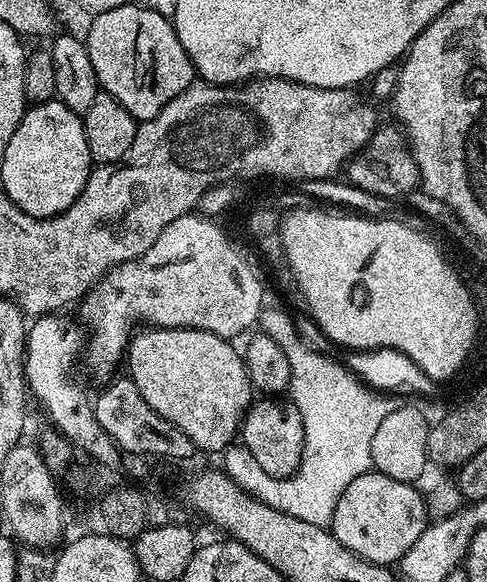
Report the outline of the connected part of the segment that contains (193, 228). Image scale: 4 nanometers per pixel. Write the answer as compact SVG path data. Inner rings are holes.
M188 214L169 222L165 230L136 260L118 264L112 272L106 272L95 287L83 297L82 323L89 329L85 340L87 368L95 376L110 377L115 367L122 365L133 330L140 326L153 328L196 328L212 332L224 338L236 338L246 328L256 327L264 311L263 284L255 272L243 261L243 256L231 245L231 240L218 228L214 219Z

